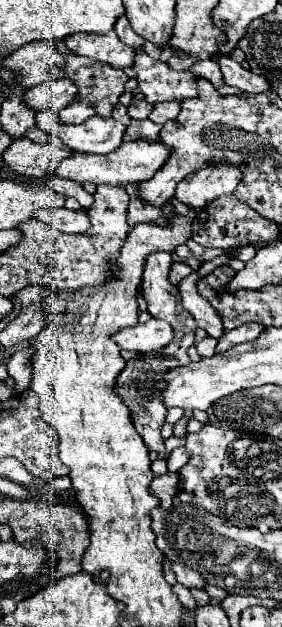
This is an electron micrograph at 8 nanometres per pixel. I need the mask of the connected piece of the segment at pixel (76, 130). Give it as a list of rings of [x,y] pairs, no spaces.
[[[92,116],[84,124],[68,126],[58,134],[66,146],[76,152],[94,152],[106,154],[116,150],[122,144],[126,126],[116,122],[114,118],[100,118]]]

